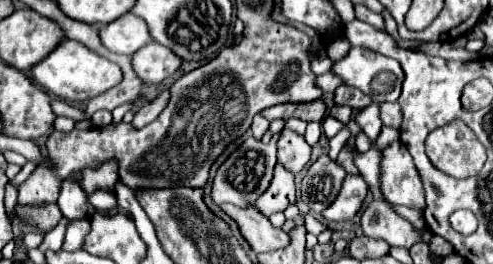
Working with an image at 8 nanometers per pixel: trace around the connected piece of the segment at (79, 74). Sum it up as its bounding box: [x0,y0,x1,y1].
[31,39,121,101]

